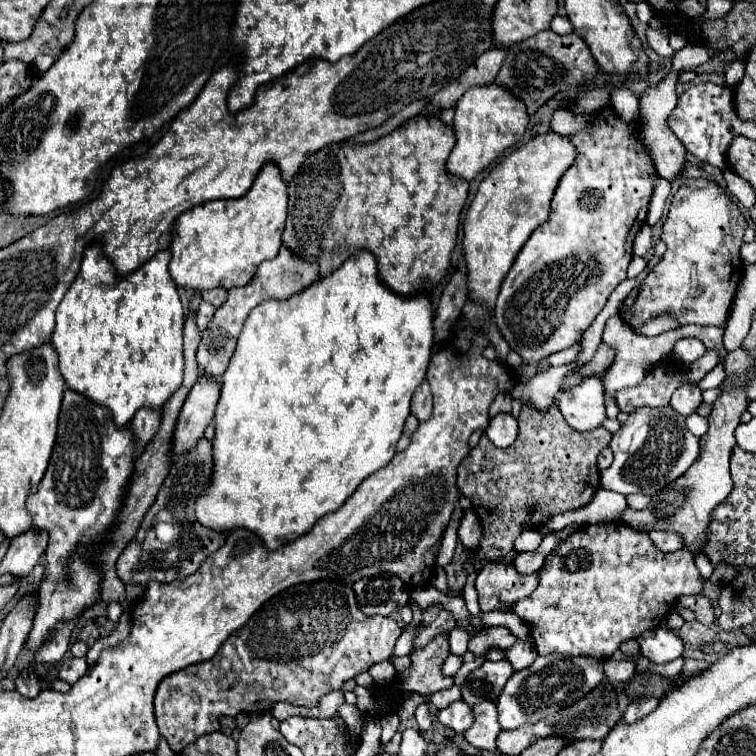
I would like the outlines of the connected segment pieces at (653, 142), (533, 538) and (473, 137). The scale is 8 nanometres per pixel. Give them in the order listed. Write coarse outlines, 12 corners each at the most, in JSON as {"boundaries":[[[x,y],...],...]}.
{"boundaries":[[[679,72],[641,98],[641,140],[655,170],[673,180],[685,146],[667,126]],[[535,530],[523,532],[515,540],[517,552],[535,552],[543,540],[543,534]],[[497,82],[457,102],[447,172],[473,180],[529,122]]]}

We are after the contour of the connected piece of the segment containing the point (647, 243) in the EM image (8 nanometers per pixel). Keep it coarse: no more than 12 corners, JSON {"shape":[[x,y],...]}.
{"shape":[[645,224],[635,238],[635,256],[651,250],[651,228]]}

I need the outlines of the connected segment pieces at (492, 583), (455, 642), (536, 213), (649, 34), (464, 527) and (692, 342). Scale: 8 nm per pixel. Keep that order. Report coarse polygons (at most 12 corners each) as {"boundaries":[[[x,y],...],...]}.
{"boundaries":[[[487,562],[475,580],[483,612],[535,592],[541,572]],[[463,630],[449,632],[451,652],[463,656],[473,634]],[[551,130],[483,178],[463,226],[469,298],[503,278],[573,162]],[[648,27],[648,45],[657,54],[669,58],[675,52],[668,35]],[[463,516],[457,534],[467,550],[479,544],[479,520]],[[697,338],[675,342],[679,364],[695,362],[705,352]]]}

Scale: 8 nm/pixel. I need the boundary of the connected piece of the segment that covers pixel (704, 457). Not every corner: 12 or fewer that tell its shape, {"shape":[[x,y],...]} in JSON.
{"shape":[[747,398],[713,402],[699,460],[621,520],[675,532],[701,554],[713,510],[733,490],[729,460]]}

